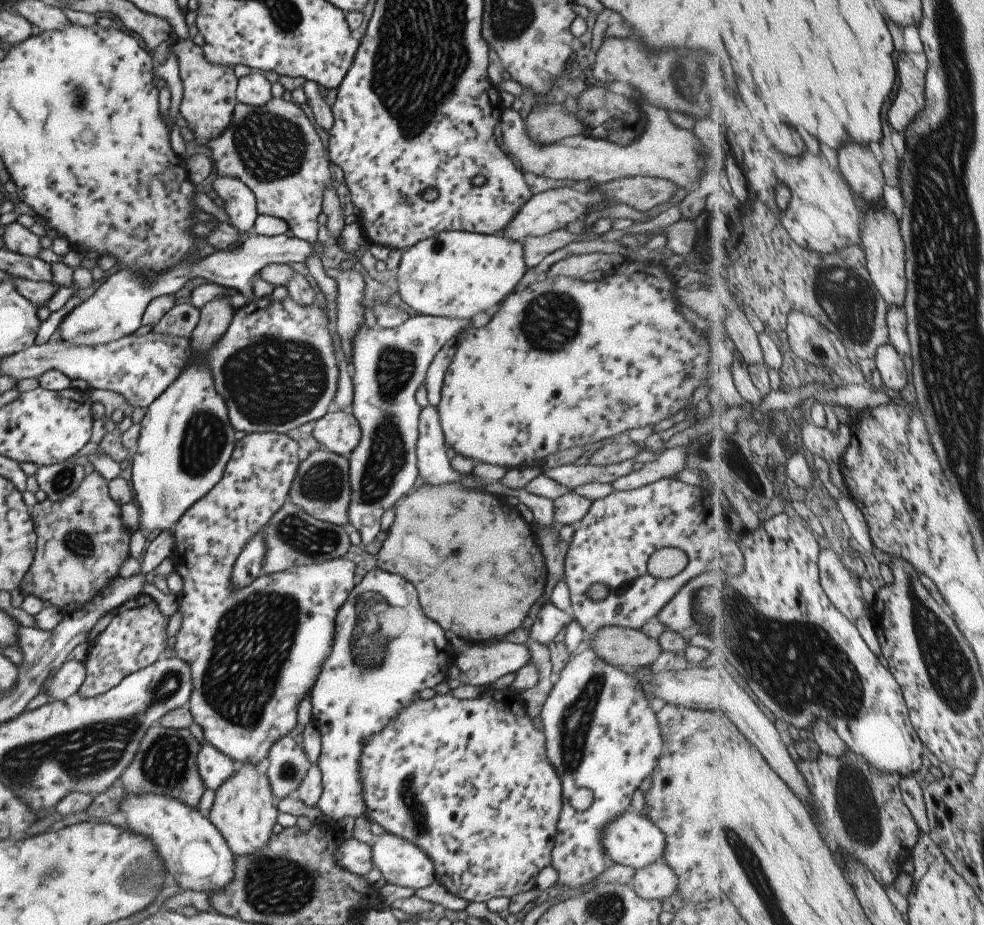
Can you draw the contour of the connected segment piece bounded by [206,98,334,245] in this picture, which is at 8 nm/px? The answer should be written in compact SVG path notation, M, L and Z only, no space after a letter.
M272 98L262 107L250 107L238 102L233 113L230 127L206 144L212 149L216 172L220 177L240 180L255 197L258 215L269 215L284 220L294 233L294 237L303 239L310 245L318 243L318 218L323 214L325 193L331 186L331 161L326 156L324 144L314 124L308 120L298 105L286 102L282 98Z

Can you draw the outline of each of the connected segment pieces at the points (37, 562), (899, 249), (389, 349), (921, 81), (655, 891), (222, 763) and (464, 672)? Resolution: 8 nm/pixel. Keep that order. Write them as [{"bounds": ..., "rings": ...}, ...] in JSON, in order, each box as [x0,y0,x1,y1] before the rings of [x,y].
[{"bounds":[20,471,132,615],"rings":[[[96,471],[88,474],[73,494],[65,500],[49,499],[38,502],[30,517],[37,535],[37,550],[32,567],[22,580],[20,590],[25,596],[36,596],[58,606],[66,615],[84,609],[94,598],[119,578],[120,569],[127,562],[132,533],[122,522],[121,506],[110,497],[108,480]]]},{"bounds":[862,204,909,308],"rings":[[[881,204],[880,210],[872,210],[866,218],[865,236],[862,248],[867,254],[868,268],[877,293],[888,302],[890,308],[903,308],[908,299],[909,278],[906,264],[906,244],[900,232],[900,220],[894,214],[888,214]]]},{"bounds":[348,315,471,546],"rings":[[[425,315],[409,318],[406,323],[392,329],[366,328],[359,331],[354,340],[353,365],[354,399],[352,415],[361,429],[361,440],[351,453],[349,470],[351,479],[351,502],[348,514],[350,530],[359,530],[362,546],[369,545],[380,534],[380,519],[386,510],[395,507],[417,479],[417,437],[421,407],[415,400],[418,388],[425,383],[426,374],[435,356],[461,329],[468,328],[471,319],[446,319]]]},{"bounds":[889,54,926,134],"rings":[[[902,54],[900,91],[889,111],[889,123],[900,134],[910,128],[916,116],[926,110],[926,56]]]},{"bounds":[630,860,679,901],"rings":[[[663,860],[636,871],[630,886],[641,898],[663,901],[679,890],[678,876]]]},{"bounds":[197,743,236,791],"rings":[[[205,743],[197,757],[197,768],[206,789],[218,791],[236,773],[236,762]]]},{"bounds":[452,641,531,687],"rings":[[[494,641],[466,644],[453,650],[452,662],[460,670],[461,685],[490,687],[501,676],[522,669],[531,658],[528,646]]]}]

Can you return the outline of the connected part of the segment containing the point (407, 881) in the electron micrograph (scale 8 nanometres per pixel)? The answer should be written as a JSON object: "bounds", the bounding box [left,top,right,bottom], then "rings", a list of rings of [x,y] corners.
{"bounds":[371,833,435,891],"rings":[[[387,833],[374,838],[371,846],[373,864],[384,876],[386,883],[402,887],[410,887],[415,891],[431,886],[435,881],[435,867],[430,856],[416,844],[404,838]]]}

